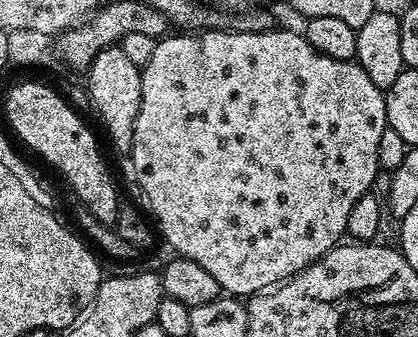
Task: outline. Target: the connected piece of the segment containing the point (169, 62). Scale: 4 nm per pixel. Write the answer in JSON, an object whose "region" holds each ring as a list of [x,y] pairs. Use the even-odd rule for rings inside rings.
{"region":[[[273,27],[261,33],[234,33],[226,29],[209,29],[207,31],[184,31],[176,35],[180,37],[172,36],[165,35],[159,38],[154,51],[150,55],[150,59],[142,66],[140,75],[140,82],[142,83],[141,106],[138,107],[138,115],[134,119],[133,143],[130,152],[132,173],[136,176],[136,181],[140,184],[142,192],[156,193],[156,217],[154,216],[154,221],[158,226],[159,236],[161,233],[168,240],[169,247],[173,249],[171,252],[186,259],[194,259],[194,263],[199,263],[206,272],[214,275],[214,279],[218,279],[221,290],[225,294],[237,299],[247,299],[253,293],[262,293],[265,289],[273,288],[281,284],[285,279],[296,276],[306,267],[317,264],[332,249],[341,244],[342,238],[346,233],[346,219],[350,219],[350,210],[354,208],[354,203],[358,203],[358,199],[362,199],[362,195],[370,192],[373,188],[372,184],[376,181],[376,173],[381,172],[381,167],[378,163],[378,142],[382,139],[382,131],[388,128],[384,93],[374,85],[373,80],[366,75],[360,64],[357,64],[355,60],[339,61],[331,58],[330,55],[320,53],[314,46],[310,45],[303,32],[297,30],[295,33],[292,29]]]}

